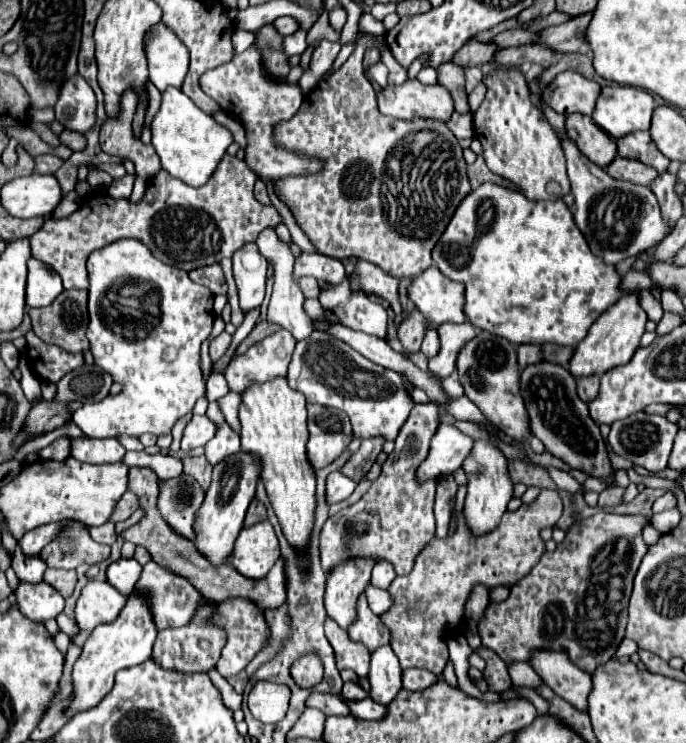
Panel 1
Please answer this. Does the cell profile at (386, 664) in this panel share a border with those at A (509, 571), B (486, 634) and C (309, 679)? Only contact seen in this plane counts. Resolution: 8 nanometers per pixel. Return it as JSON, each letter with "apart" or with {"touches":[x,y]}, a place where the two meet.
{"A":{"touches":[396,655]},"B":"apart","C":"apart"}

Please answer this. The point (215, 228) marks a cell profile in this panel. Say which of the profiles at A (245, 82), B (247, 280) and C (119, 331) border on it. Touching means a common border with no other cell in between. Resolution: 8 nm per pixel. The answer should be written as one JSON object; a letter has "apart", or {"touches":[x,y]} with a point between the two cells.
{"A":{"touches":[249,169]},"B":{"touches":[241,247]},"C":{"touches":[139,242]}}

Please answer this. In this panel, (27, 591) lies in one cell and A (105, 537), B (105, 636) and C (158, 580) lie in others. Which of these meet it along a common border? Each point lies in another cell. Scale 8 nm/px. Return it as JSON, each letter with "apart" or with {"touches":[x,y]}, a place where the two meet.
{"A":"apart","B":"apart","C":"apart"}

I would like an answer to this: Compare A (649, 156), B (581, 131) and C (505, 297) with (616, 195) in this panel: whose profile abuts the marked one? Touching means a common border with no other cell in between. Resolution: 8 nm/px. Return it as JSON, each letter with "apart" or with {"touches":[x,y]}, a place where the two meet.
{"A":"apart","B":{"touches":[584,154]},"C":{"touches":[587,243]}}

